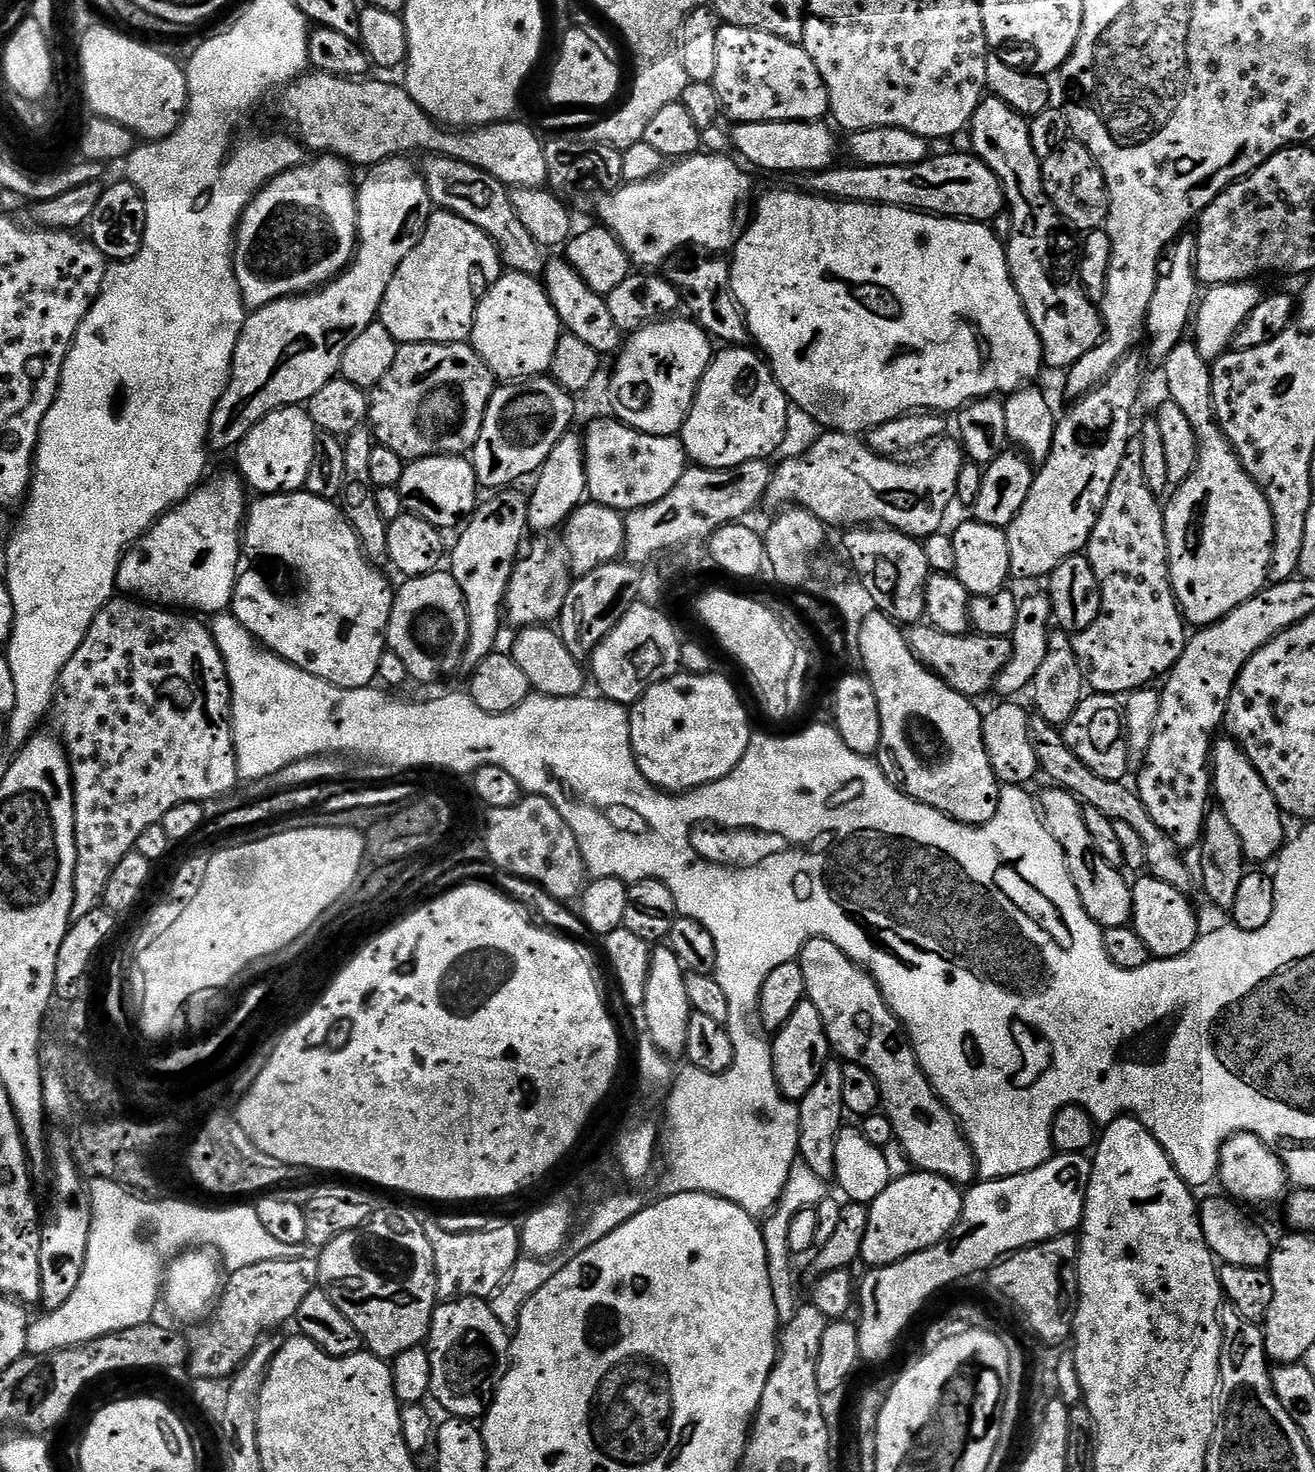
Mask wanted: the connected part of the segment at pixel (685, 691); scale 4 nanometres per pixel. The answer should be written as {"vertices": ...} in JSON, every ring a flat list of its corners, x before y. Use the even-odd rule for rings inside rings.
{"vertices":[[681,670,675,676,650,686,650,690,646,690,646,694,642,694,642,698,631,705,628,721,636,765,640,773,661,792,692,792,726,778,726,774,730,774,734,766,742,762,742,754,746,754,750,746,754,729,748,721,748,712,735,686,726,677,716,675,712,672,694,674]]}

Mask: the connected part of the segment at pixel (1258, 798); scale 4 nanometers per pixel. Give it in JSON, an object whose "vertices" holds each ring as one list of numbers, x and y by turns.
{"vertices":[[1220,738,1212,745,1211,787,1214,789,1214,800,1218,803,1219,811,1226,814,1230,826,1238,833,1242,842,1245,861,1260,866,1263,860,1275,861,1280,855,1281,848,1286,843,1284,836,1285,813,1280,811,1274,794,1270,794,1270,786,1262,782,1262,774,1254,770,1250,758,1240,749,1239,744,1231,738]]}

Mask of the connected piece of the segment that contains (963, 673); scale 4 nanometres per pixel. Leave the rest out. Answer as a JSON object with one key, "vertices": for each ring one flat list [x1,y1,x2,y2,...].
{"vertices":[[927,622,911,625,907,629,910,650,938,678,942,678,958,694,977,698,995,685,1000,671,1012,653,1012,642,1006,636,965,634,955,636,938,631]]}

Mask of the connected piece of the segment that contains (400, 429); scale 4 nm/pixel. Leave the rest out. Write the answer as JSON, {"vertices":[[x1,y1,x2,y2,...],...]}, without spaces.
{"vertices":[[471,343,401,344,396,350,394,366,390,366,386,378,371,389,367,423,376,443,394,450,405,462,427,456,462,456,471,453,478,442,486,406,497,387,496,377]]}

